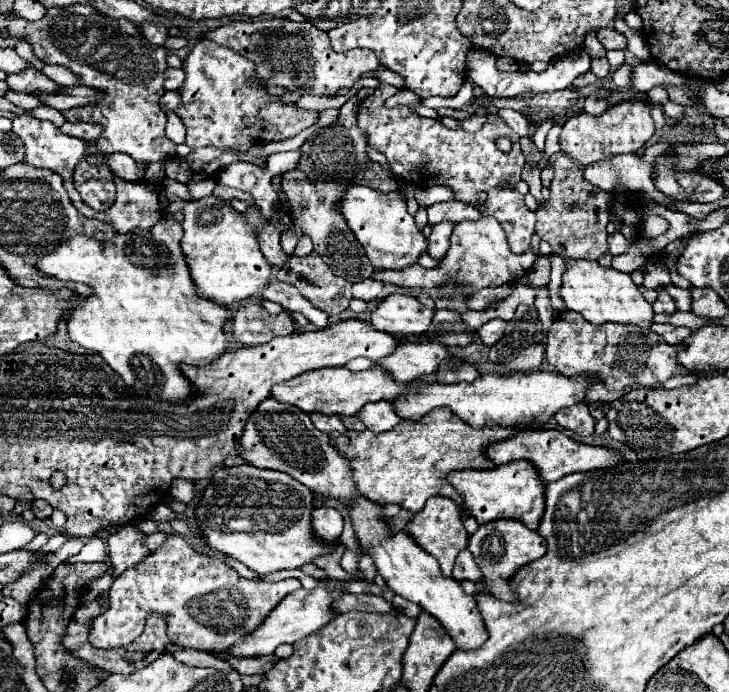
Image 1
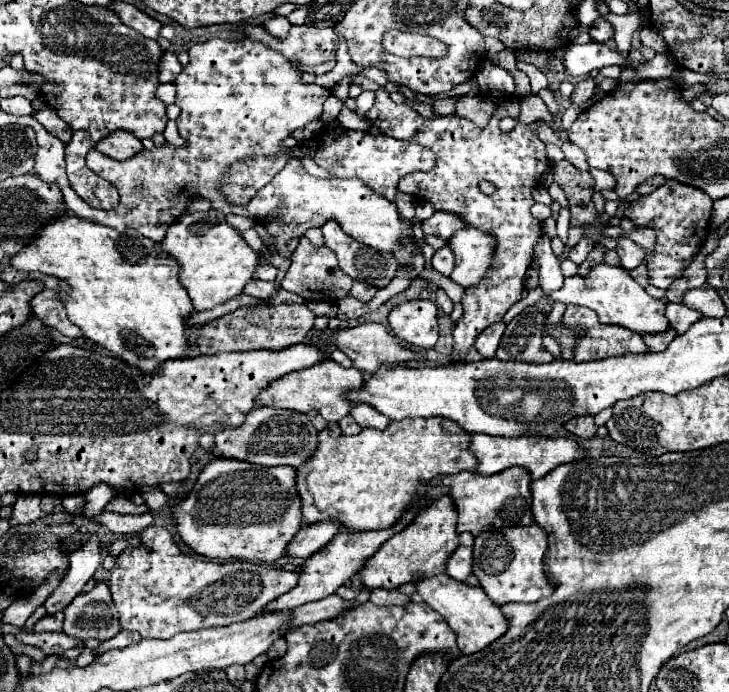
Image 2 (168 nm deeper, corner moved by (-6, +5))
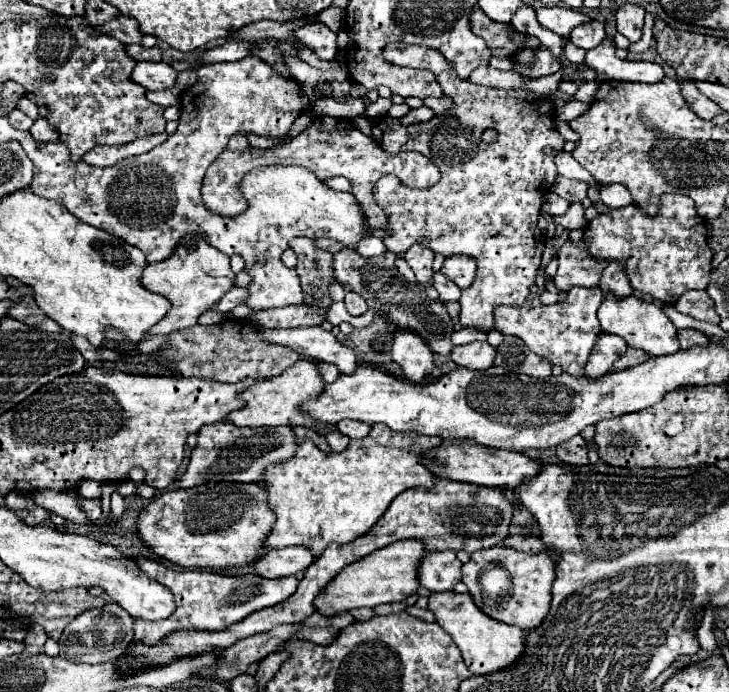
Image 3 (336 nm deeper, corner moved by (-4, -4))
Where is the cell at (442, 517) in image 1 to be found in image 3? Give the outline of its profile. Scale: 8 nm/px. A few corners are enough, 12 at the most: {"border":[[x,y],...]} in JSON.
{"border":[[396,541],[348,565],[314,601],[322,615],[404,601],[426,547]]}

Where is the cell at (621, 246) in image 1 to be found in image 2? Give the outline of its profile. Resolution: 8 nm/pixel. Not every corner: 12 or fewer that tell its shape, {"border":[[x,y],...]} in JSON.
{"border":[[620,238],[616,252],[624,270],[644,262],[646,252],[630,238]]}

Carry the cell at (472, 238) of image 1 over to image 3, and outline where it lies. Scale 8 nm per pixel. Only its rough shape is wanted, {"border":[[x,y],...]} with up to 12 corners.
{"border":[[452,255],[442,273],[460,289],[476,277],[476,261],[468,255]]}

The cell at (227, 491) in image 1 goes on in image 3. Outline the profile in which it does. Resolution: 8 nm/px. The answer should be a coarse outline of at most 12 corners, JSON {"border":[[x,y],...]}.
{"border":[[260,483],[166,491],[138,519],[188,569],[256,563],[276,515]]}

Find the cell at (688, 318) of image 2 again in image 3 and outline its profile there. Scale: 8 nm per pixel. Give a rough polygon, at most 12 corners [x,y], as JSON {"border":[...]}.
{"border":[[680,329],[680,349],[708,343],[708,337],[696,329]]}

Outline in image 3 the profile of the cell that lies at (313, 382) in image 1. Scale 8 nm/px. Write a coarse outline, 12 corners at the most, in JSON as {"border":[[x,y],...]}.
{"border":[[300,359],[286,373],[242,393],[230,413],[238,427],[304,427],[318,421],[300,405],[326,383],[318,363]]}

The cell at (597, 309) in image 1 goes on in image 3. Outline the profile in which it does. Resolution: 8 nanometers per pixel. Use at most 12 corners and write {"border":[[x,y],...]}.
{"border":[[608,293],[602,331],[650,355],[680,349],[676,327],[658,305]]}

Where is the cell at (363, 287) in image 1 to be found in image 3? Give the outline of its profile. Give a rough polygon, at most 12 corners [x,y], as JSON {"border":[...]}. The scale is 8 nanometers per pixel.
{"border":[[346,293],[344,305],[350,315],[368,311],[366,301],[358,293]]}

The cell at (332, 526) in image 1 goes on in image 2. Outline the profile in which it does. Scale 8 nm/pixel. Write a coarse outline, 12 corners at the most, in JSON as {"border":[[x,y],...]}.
{"border":[[336,520],[302,526],[286,548],[308,558],[338,534]]}

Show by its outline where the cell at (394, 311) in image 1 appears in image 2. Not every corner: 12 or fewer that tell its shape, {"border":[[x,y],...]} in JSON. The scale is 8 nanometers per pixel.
{"border":[[410,300],[390,312],[400,342],[428,350],[438,342],[430,300]]}

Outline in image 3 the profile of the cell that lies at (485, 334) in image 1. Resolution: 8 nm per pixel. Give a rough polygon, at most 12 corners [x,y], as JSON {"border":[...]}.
{"border":[[488,341],[454,347],[452,361],[466,369],[490,369],[496,349]]}

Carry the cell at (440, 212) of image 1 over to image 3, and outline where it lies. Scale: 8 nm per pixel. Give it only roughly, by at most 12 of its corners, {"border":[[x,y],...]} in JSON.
{"border":[[414,243],[404,253],[418,283],[430,283],[434,251]]}

